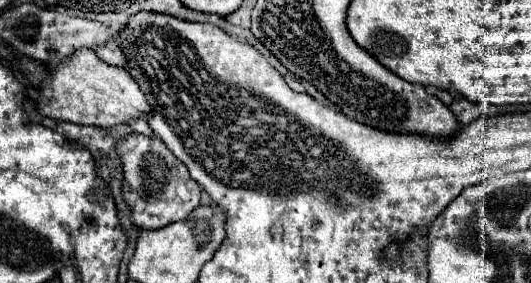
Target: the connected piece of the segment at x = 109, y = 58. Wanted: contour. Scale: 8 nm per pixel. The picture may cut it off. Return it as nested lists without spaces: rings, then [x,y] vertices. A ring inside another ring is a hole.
[[[109,41],[107,45],[101,45],[99,49],[93,49],[93,51],[97,57],[107,61],[109,65],[123,65],[125,63],[125,57],[123,57],[123,53],[115,41]]]

